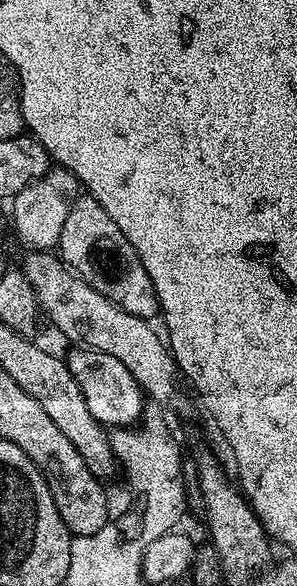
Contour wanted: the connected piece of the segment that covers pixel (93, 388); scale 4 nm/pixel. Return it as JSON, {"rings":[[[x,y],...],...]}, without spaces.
{"rings":[[[76,347],[66,355],[66,362],[96,420],[109,429],[139,424],[146,410],[146,395],[141,391],[134,373],[130,373],[130,369],[126,369],[126,365],[118,361],[118,357],[110,357],[110,353],[102,353],[98,349]]]}

